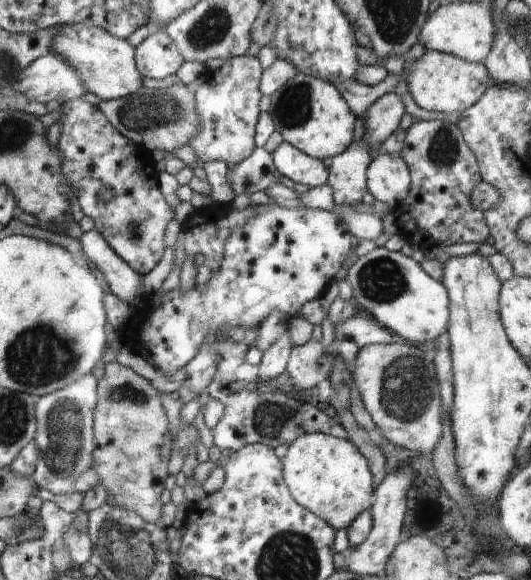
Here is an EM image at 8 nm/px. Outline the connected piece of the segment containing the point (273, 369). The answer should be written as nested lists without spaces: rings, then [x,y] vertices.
[[[284,332],[266,351],[260,364],[258,365],[258,376],[264,383],[265,381],[274,380],[286,370],[287,362],[292,350],[292,343],[288,332]]]

